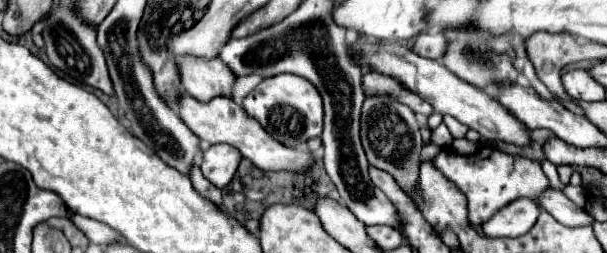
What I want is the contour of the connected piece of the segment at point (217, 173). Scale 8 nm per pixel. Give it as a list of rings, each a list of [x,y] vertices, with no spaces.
[[[219,144],[219,146],[211,146],[203,152],[203,162],[201,162],[201,170],[203,176],[217,188],[223,188],[231,182],[233,174],[237,172],[237,164],[241,164],[243,156],[239,151],[228,145]]]

